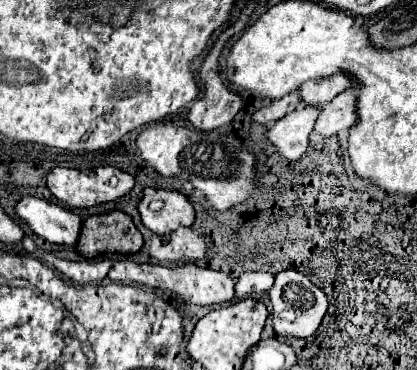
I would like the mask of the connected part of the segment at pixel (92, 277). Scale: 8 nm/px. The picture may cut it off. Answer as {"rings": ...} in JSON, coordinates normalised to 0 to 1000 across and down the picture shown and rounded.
{"rings":[[[249,692],[225,703],[197,703],[197,708],[168,708],[168,703],[144,703],[125,697],[120,703],[125,724],[168,751],[182,768],[221,768],[221,762],[245,762],[259,746],[259,730],[269,724],[269,708]]]}

